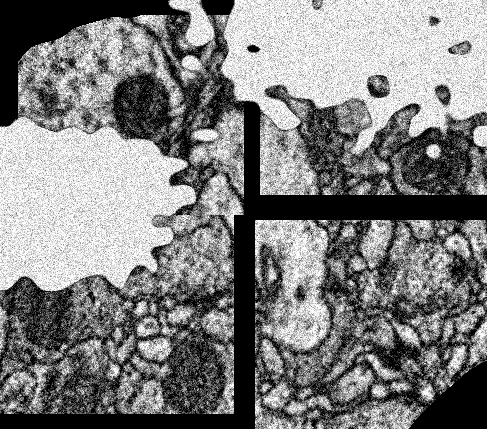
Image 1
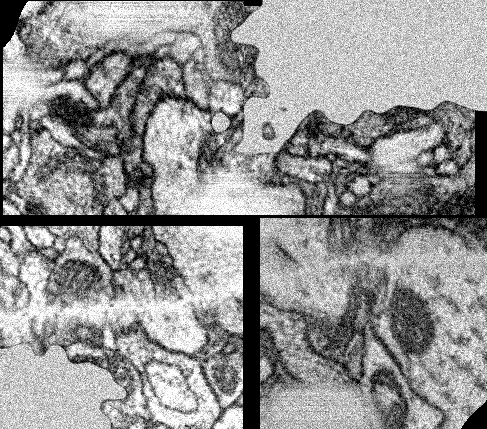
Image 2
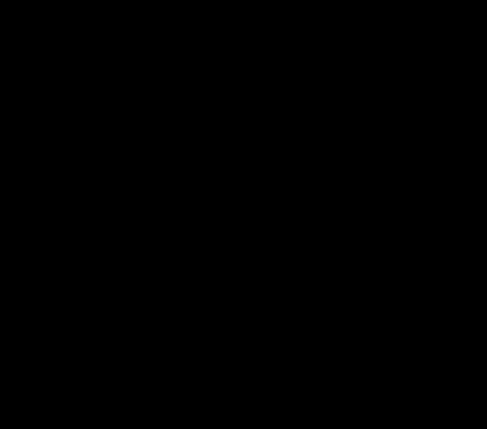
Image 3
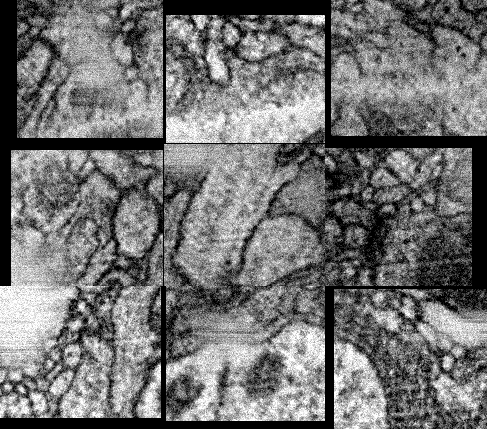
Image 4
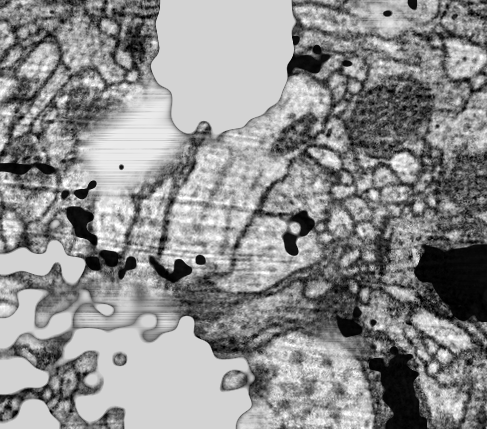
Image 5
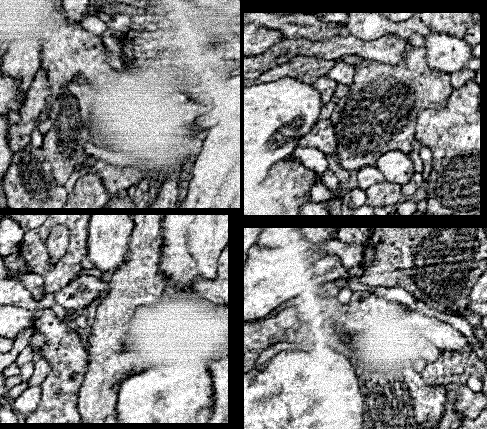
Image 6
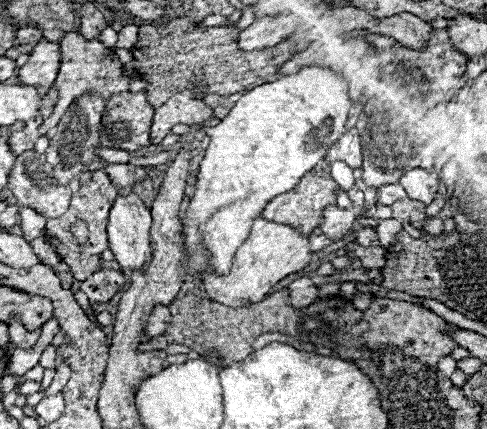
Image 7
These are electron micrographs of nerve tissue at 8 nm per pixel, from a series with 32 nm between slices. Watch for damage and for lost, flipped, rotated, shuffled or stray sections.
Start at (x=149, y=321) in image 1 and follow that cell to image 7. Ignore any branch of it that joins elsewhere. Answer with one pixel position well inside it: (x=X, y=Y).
(x=388, y=194)

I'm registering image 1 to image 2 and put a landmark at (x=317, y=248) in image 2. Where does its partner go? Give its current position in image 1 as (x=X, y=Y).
(x=209, y=199)

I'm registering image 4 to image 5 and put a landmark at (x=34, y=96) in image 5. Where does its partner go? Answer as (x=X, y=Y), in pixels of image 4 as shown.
(x=34, y=95)

